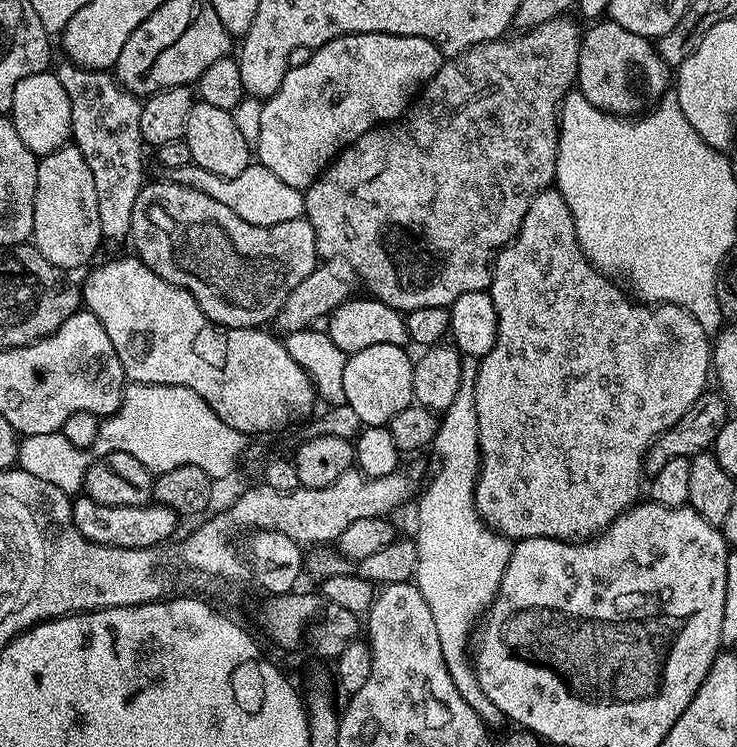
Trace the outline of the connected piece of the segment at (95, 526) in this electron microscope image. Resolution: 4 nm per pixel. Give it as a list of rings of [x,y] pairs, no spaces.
[[[83,494],[77,496],[72,500],[74,526],[78,526],[78,534],[82,534],[82,538],[95,544],[119,548],[159,548],[177,535],[178,513],[161,504],[149,502],[138,506],[102,506],[102,502],[94,502],[94,498]]]

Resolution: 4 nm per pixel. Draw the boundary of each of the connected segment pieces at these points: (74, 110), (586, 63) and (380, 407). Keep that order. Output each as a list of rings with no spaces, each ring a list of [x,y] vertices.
[[[71,62],[63,63],[57,63],[54,71],[70,98],[71,143],[82,150],[82,158],[86,158],[86,166],[90,166],[90,175],[94,178],[98,193],[98,222],[102,226],[104,240],[127,241],[132,230],[134,201],[146,183],[146,145],[140,129],[141,97],[123,88],[111,71],[99,72],[80,68]]]
[[[596,22],[589,28],[583,33],[578,54],[575,83],[579,92],[611,116],[632,118],[651,109],[670,88],[670,69],[657,54],[655,43],[611,22]]]
[[[366,346],[366,350],[358,350],[348,356],[346,374],[342,374],[342,386],[346,386],[346,408],[357,416],[364,426],[384,426],[398,410],[406,410],[413,403],[412,365],[413,357],[407,356],[407,351],[398,346]]]

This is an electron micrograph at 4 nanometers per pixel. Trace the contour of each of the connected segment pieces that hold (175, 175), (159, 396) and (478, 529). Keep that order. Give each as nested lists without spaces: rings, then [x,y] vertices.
[[[259,162],[249,163],[242,174],[236,174],[234,178],[222,178],[220,174],[210,174],[210,170],[202,170],[202,166],[191,163],[181,168],[173,168],[170,172],[170,180],[173,184],[190,186],[214,202],[222,202],[222,206],[234,210],[242,222],[250,222],[250,226],[278,226],[278,222],[294,222],[304,216],[304,192],[294,186],[282,182],[282,178],[270,174],[266,166]]]
[[[129,383],[118,410],[100,420],[100,429],[90,451],[74,446],[63,431],[54,434],[34,434],[20,440],[16,464],[26,474],[58,486],[58,490],[71,493],[72,480],[83,481],[88,465],[94,457],[111,452],[134,454],[149,472],[159,474],[178,466],[198,466],[206,470],[213,481],[220,482],[240,464],[249,437],[243,432],[226,426],[214,410],[194,390],[186,386],[158,386],[157,384]]]
[[[463,357],[462,382],[458,382],[454,402],[450,402],[448,409],[439,417],[440,429],[430,445],[431,451],[436,451],[436,456],[440,459],[440,469],[425,486],[420,501],[419,496],[415,501],[414,539],[418,562],[414,583],[422,598],[426,598],[430,614],[434,614],[434,627],[438,629],[438,639],[442,641],[442,658],[446,658],[446,670],[450,670],[450,678],[454,678],[458,694],[466,698],[466,702],[480,715],[485,725],[493,726],[492,724],[501,723],[502,717],[494,702],[486,698],[482,686],[478,686],[469,648],[474,629],[495,598],[502,582],[502,574],[506,574],[513,541],[493,532],[480,519],[476,509],[476,473],[480,467],[480,443],[474,386],[479,365],[477,357]]]

